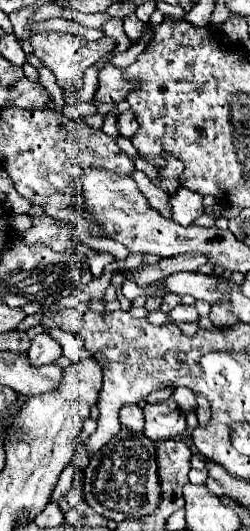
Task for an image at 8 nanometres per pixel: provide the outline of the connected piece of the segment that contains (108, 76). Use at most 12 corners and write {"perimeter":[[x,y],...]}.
{"perimeter":[[105,64],[95,98],[105,104],[123,102],[129,82],[123,68]]}

